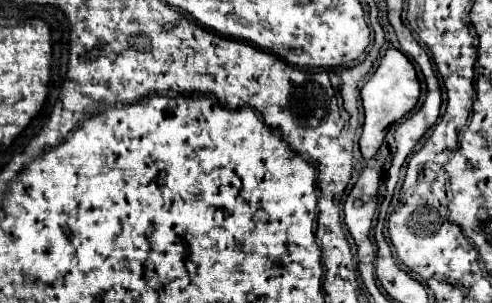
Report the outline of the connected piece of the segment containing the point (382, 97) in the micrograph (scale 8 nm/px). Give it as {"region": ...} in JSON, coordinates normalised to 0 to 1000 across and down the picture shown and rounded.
{"region":[[[791,155],[787,175],[774,188],[766,234],[754,248],[754,261],[734,294],[742,399],[738,399],[738,439],[734,439],[730,479],[734,479],[734,512],[742,525],[754,525],[766,505],[766,492],[778,472],[783,426],[795,406],[823,386],[848,347],[852,300],[856,300],[856,287],[852,287],[848,241],[843,241],[843,221],[835,215],[835,201],[811,162]]]}

